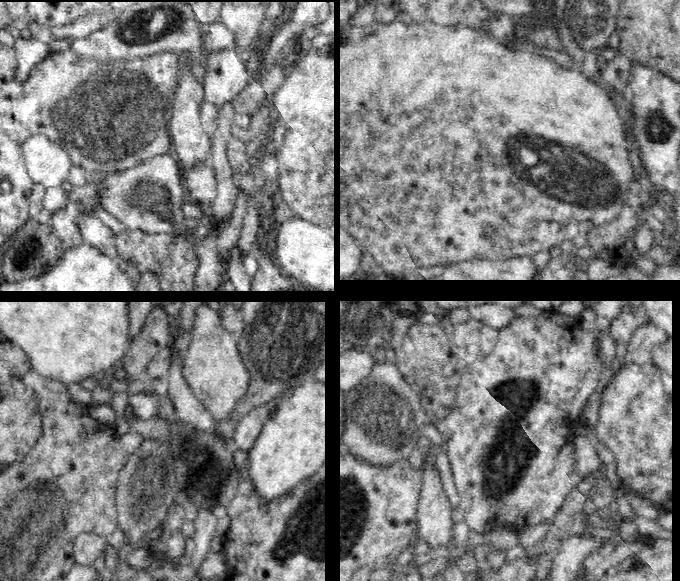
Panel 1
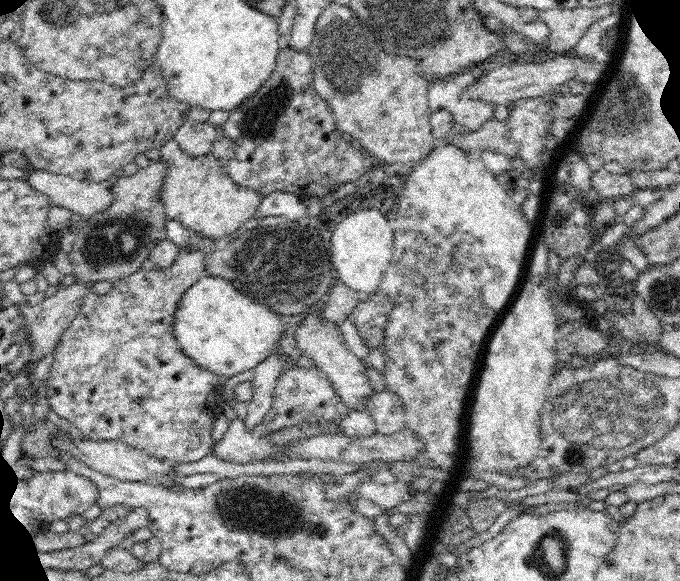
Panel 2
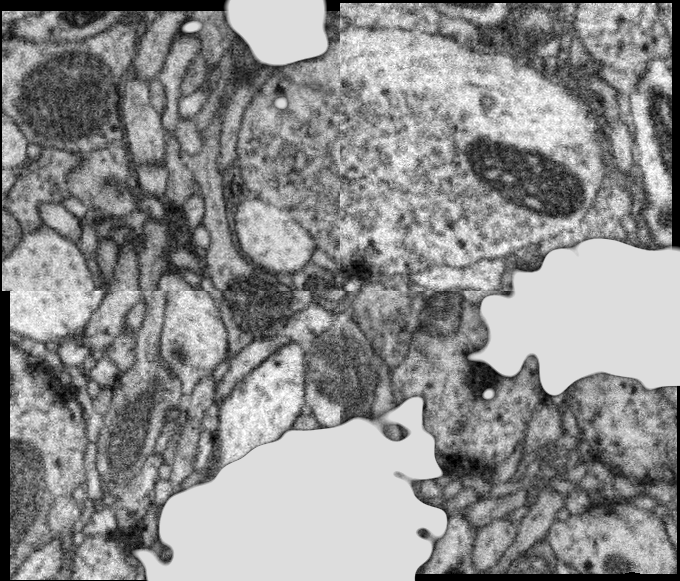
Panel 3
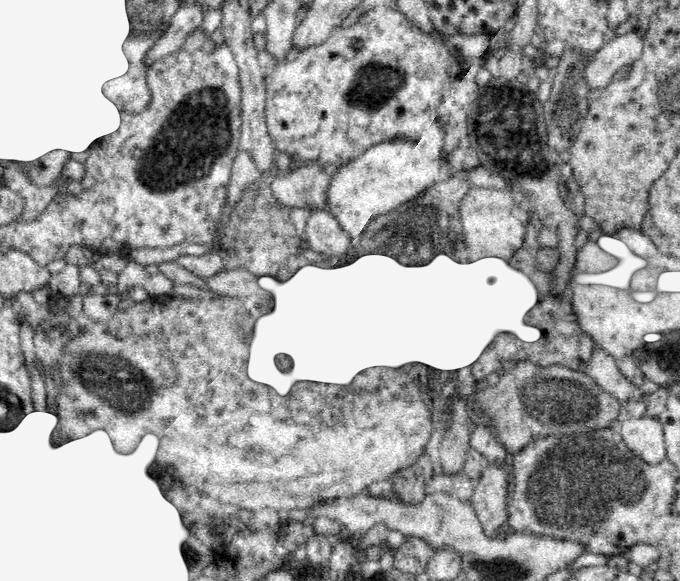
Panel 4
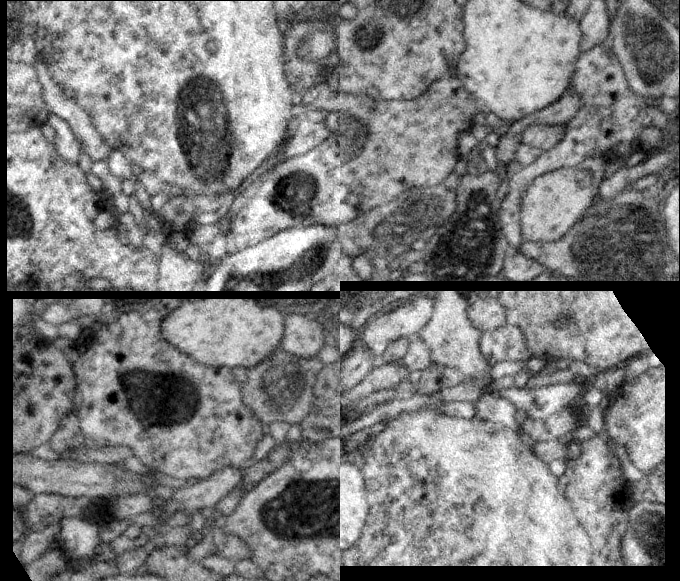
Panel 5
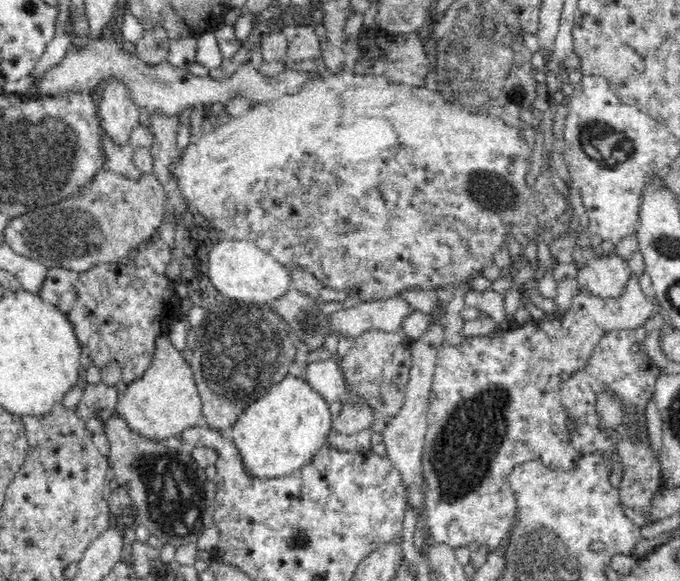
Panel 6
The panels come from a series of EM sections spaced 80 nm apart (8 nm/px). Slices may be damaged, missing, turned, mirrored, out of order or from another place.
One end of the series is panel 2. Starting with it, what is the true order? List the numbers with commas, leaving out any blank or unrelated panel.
2, 6, 4, 5, 1, 3

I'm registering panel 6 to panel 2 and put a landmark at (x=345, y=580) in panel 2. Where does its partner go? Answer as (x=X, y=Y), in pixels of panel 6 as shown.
(x=553, y=382)

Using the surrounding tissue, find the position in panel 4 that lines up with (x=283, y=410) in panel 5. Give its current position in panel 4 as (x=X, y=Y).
(x=286, y=178)

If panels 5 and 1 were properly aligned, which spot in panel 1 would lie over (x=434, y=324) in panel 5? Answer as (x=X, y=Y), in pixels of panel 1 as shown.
(x=210, y=76)

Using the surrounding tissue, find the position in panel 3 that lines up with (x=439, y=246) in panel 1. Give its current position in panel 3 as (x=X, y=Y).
(x=398, y=251)

